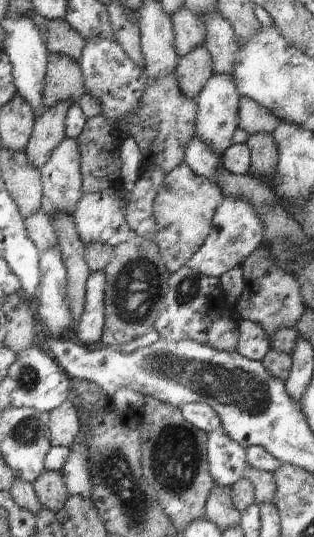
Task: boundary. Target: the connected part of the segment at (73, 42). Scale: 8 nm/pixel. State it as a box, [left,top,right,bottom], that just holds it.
[46,20,86,62]

